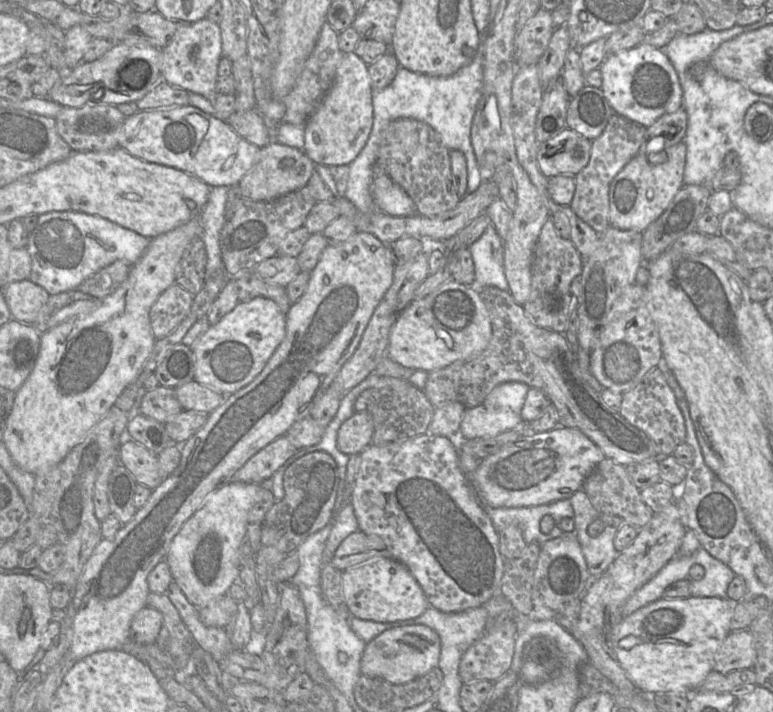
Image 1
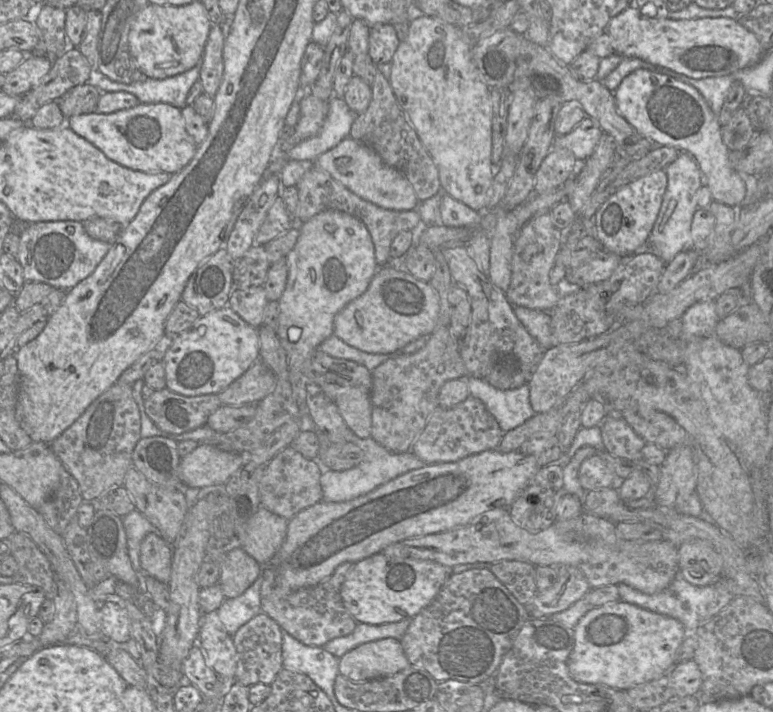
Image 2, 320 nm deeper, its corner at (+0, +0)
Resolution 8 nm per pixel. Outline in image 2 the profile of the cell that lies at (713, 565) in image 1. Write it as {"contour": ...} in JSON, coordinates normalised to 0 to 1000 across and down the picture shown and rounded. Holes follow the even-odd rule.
{"contour":[[[877,802],[872,815],[863,827],[849,834],[831,833],[810,820],[799,820],[802,844],[811,846],[840,858],[853,861],[880,872],[886,881],[886,896],[902,888],[911,874],[911,862],[924,840],[924,820],[916,823],[898,823],[887,816],[881,802]]]}

